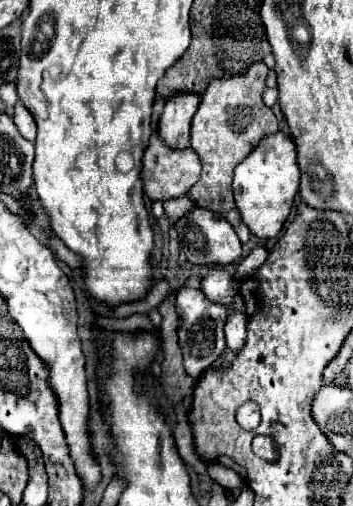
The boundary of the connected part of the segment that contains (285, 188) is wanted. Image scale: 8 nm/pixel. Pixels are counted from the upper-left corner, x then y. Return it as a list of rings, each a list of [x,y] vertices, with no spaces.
[[[277,131],[261,139],[261,143],[235,167],[233,193],[235,205],[243,223],[255,237],[277,237],[291,213],[299,191],[299,167],[295,159],[295,143],[285,133]]]

